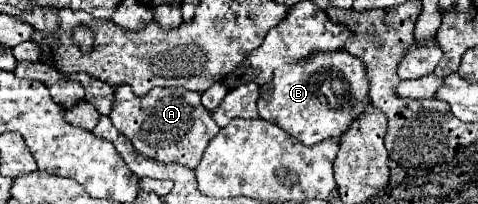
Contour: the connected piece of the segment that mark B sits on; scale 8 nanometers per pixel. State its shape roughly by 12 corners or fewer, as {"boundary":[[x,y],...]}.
{"boundary":[[346,50],[274,70],[258,112],[302,144],[340,138],[370,106]]}

